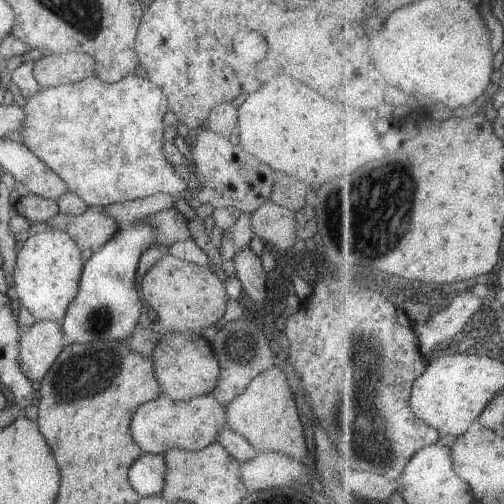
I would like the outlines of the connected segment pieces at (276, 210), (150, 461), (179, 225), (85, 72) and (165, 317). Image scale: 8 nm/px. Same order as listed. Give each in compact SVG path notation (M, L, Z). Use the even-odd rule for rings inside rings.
M270 200L251 213L250 225L254 236L258 236L268 249L275 247L285 251L295 244L297 236L294 213Z
M141 454L133 466L127 470L127 478L131 488L139 496L157 496L162 494L166 462L163 456L155 454Z
M174 206L151 215L149 220L156 230L155 244L168 245L189 238L188 228L183 224L185 218Z
M63 53L41 57L34 62L32 76L39 87L56 87L95 76L95 61L85 53Z
M173 255L158 259L146 271L141 281L140 296L154 324L161 324L169 332L198 333L203 328L217 325L225 312L224 284L213 273L210 266L199 266L179 260Z

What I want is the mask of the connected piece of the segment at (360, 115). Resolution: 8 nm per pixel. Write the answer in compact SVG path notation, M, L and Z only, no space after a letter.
M279 75L264 82L255 92L249 93L243 102L237 102L237 133L239 144L251 156L270 166L272 170L281 170L283 174L294 179L317 186L342 174L349 174L371 160L379 160L385 156L385 148L381 144L380 133L373 126L373 114L366 113L354 106L343 103L335 104L305 84L293 78Z

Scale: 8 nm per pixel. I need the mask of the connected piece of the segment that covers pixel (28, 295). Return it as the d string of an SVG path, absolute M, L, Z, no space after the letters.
M47 228L29 235L16 254L13 272L14 287L18 296L16 307L25 307L36 321L61 323L69 303L75 298L82 271L80 249L66 233Z

